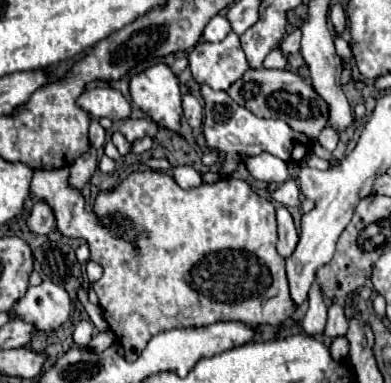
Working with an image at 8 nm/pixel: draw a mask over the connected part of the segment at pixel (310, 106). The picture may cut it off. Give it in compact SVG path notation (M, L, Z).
M249 68L239 82L233 82L227 94L239 104L251 110L259 118L281 118L295 132L305 134L309 140L317 140L319 132L327 126L329 106L319 98L319 94L295 72L289 70L253 70Z

